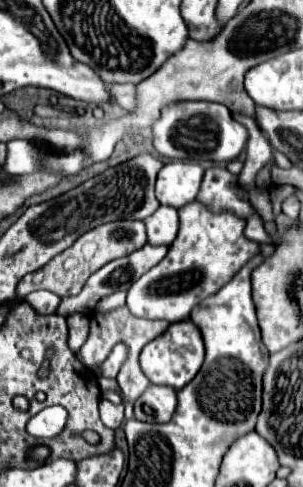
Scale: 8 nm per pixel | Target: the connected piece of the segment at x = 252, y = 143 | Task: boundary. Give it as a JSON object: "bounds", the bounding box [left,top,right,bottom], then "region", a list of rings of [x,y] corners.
{"bounds":[233,111,273,191],"region":[[[233,111],[233,119],[237,119],[241,125],[245,125],[247,131],[249,131],[247,155],[245,155],[245,163],[243,163],[243,171],[241,171],[241,185],[249,191],[249,189],[255,187],[255,175],[259,173],[259,169],[271,161],[273,149],[267,143],[265,135],[259,131],[253,117]]]}

